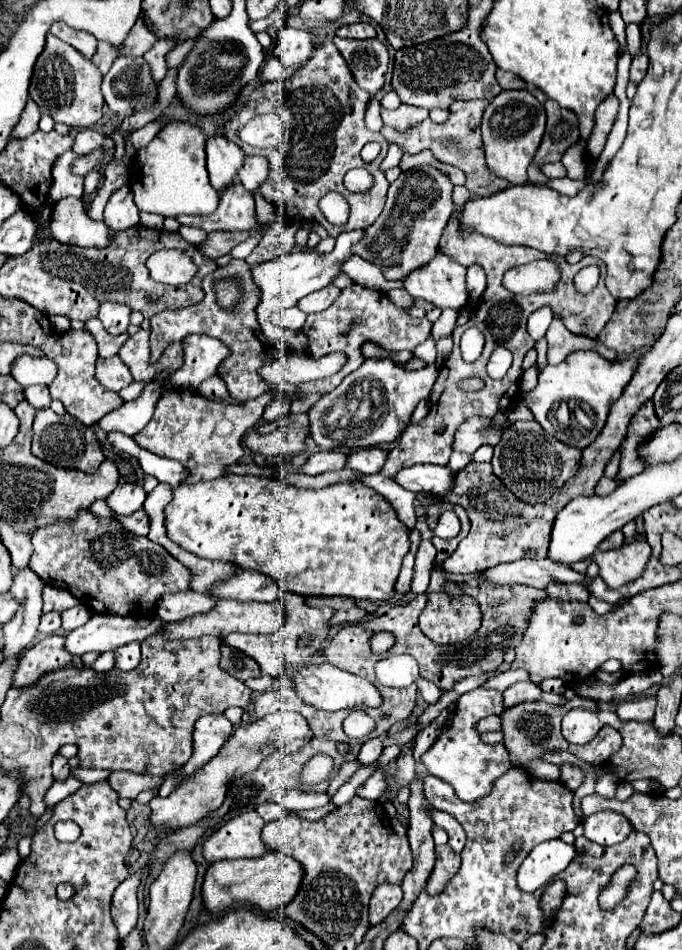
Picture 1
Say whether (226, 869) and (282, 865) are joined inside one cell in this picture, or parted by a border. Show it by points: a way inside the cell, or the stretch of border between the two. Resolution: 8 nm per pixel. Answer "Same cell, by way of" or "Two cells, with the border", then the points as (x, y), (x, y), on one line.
Same cell, by way of (253, 870)

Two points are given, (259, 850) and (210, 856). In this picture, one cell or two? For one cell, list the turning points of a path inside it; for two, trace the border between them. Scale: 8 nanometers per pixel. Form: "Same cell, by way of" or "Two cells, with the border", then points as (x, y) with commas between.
Same cell, by way of (233, 849)

